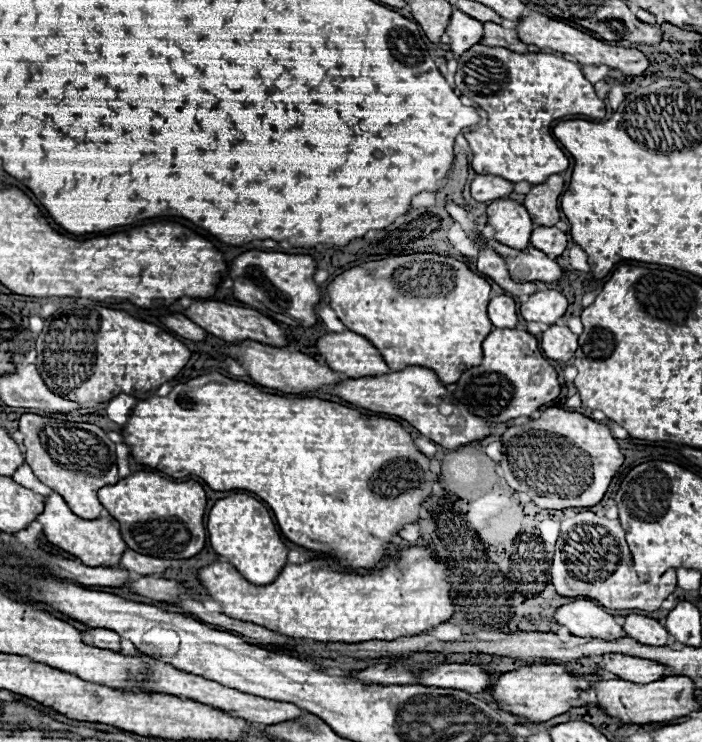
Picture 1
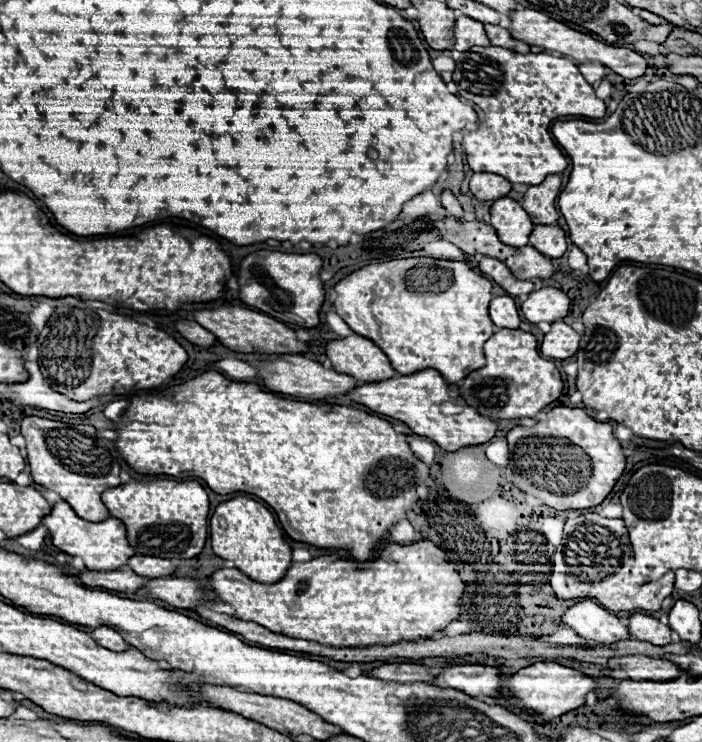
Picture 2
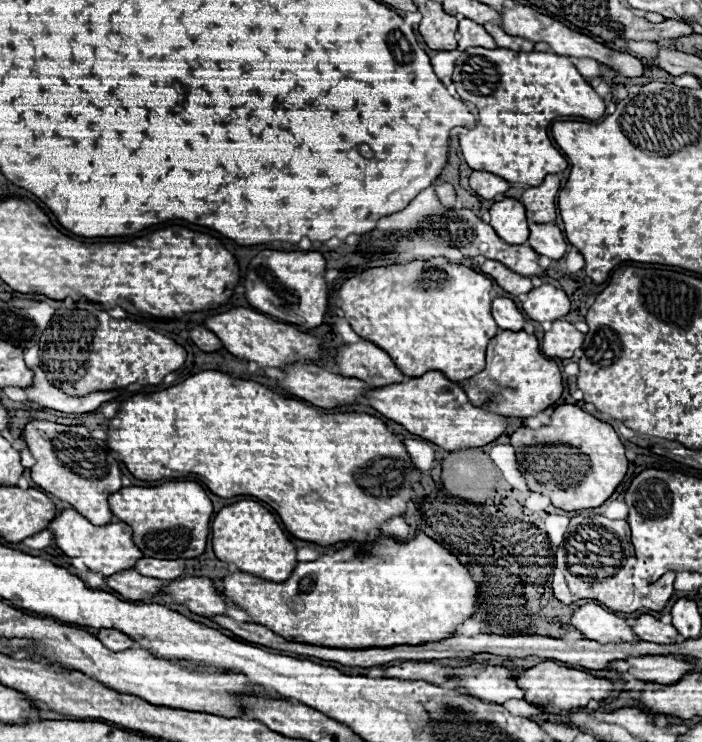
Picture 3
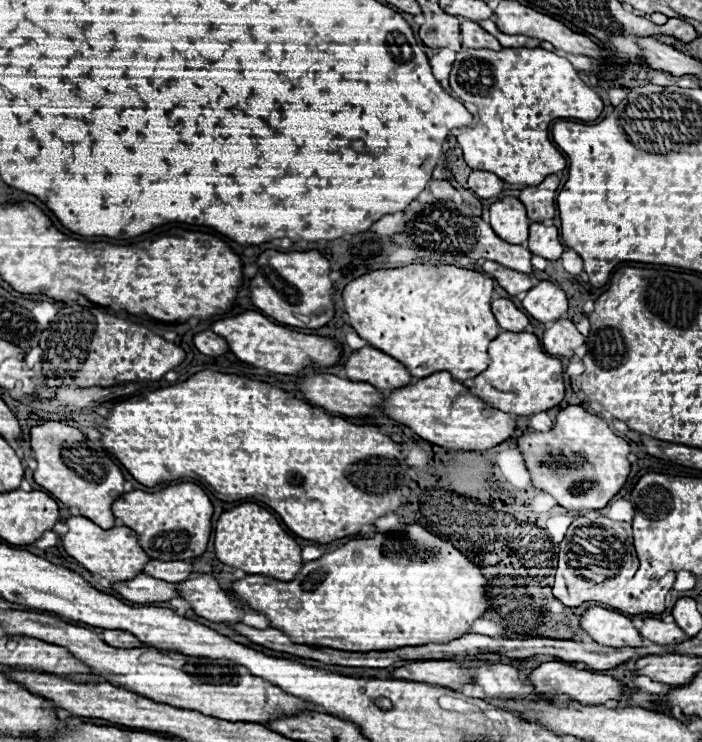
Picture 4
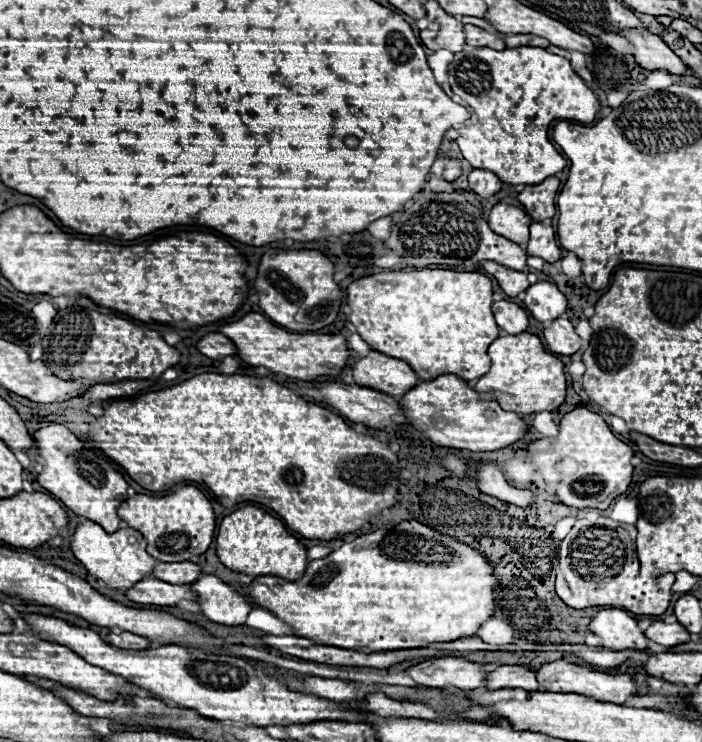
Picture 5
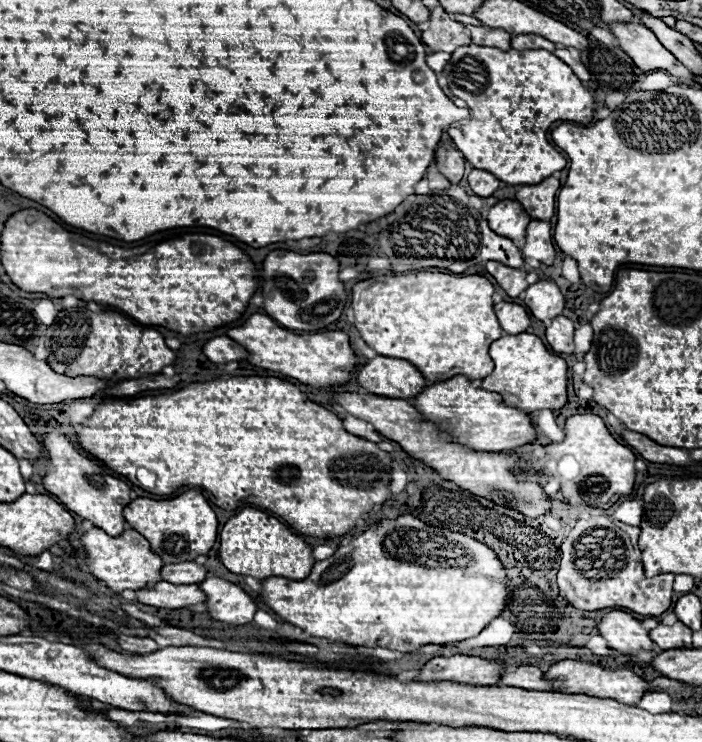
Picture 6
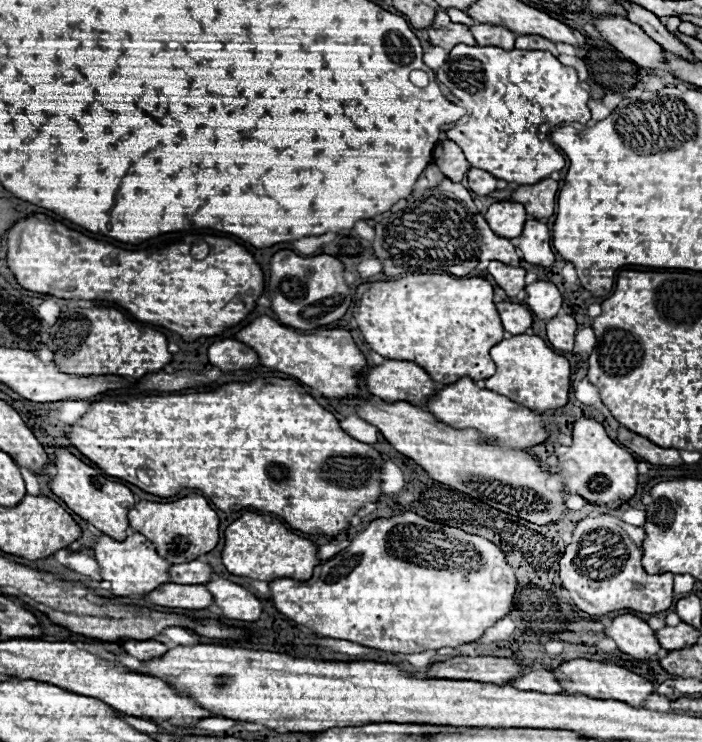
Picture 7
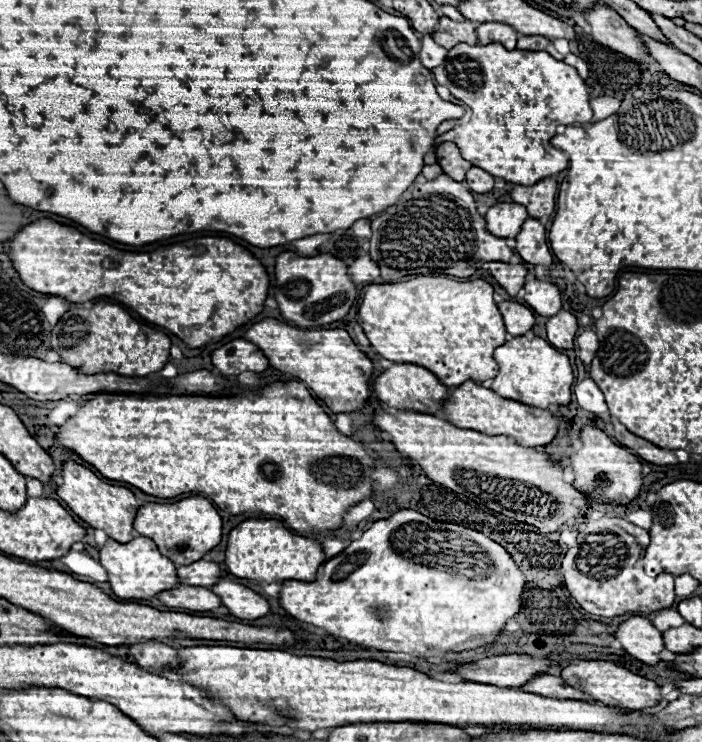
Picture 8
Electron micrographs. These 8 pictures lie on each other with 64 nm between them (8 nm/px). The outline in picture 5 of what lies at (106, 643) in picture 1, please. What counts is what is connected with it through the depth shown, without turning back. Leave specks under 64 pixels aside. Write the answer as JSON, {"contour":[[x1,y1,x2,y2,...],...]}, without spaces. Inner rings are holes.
{"contour":[[110,632,108,634,108,642,118,646,118,648,124,648,124,650,144,650,146,646,150,646,150,640,142,638,142,636,136,636,132,632]]}

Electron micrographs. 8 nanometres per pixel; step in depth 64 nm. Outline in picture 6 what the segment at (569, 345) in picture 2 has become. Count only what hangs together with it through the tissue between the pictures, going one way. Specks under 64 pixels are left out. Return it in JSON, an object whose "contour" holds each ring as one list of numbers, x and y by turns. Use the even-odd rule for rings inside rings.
{"contour":[[558,316,546,328,546,340,550,348,558,354,572,354,574,352,574,322,566,316]]}

